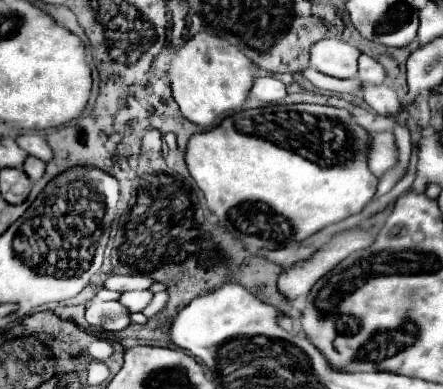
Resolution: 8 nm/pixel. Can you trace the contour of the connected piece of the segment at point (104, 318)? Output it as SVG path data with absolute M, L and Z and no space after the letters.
M90 301L86 307L86 321L106 331L122 331L130 325L128 311L122 309L118 301Z

